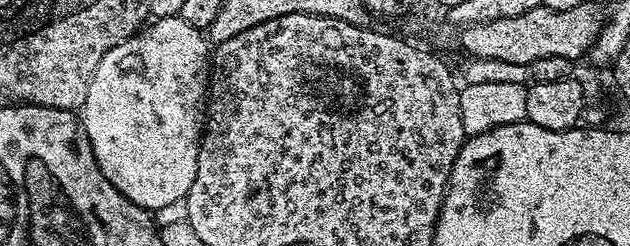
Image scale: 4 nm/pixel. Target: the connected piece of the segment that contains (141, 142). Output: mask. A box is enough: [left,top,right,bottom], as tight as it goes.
[83,18,211,212]

